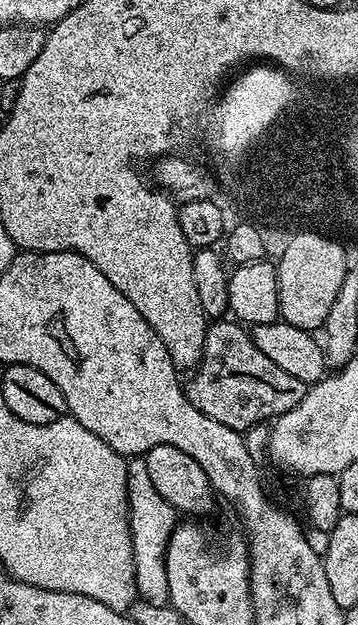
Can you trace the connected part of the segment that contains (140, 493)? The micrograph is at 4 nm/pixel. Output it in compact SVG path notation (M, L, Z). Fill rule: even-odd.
M143 457L129 459L127 465L127 501L129 502L129 532L135 561L135 585L139 599L155 606L166 606L169 601L165 554L171 533L179 522L179 512L155 489L147 474L147 461Z

